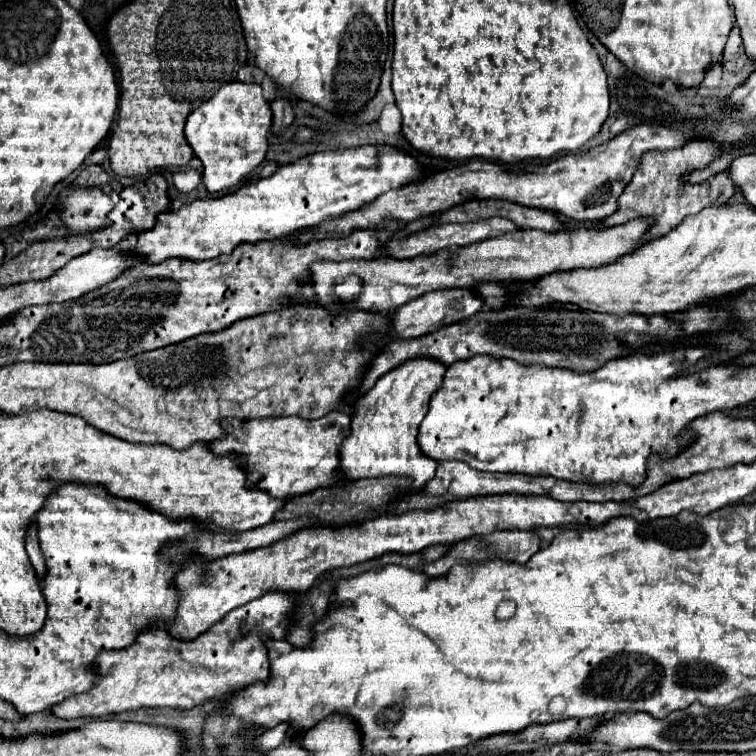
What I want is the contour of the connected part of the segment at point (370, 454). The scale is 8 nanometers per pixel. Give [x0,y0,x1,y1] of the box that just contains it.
[339,357,447,491]

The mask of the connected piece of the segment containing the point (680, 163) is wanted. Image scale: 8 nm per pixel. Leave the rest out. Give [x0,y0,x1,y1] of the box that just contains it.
[599,141,737,241]

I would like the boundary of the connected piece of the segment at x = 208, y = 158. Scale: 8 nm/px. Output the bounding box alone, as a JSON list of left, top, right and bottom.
[185,81,273,193]

